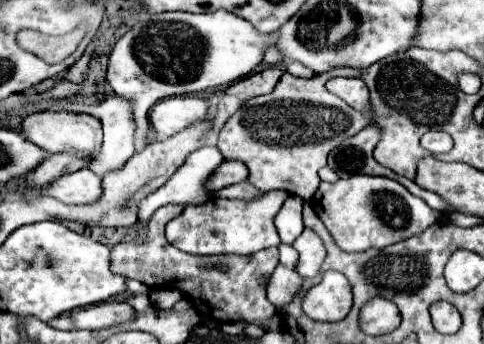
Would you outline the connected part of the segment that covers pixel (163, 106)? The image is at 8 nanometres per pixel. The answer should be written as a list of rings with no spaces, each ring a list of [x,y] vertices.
[[[170,96],[170,98],[156,102],[156,106],[152,106],[148,118],[150,118],[152,128],[156,130],[158,140],[164,140],[164,138],[184,130],[192,122],[204,118],[208,108],[210,108],[210,102],[204,98]]]

